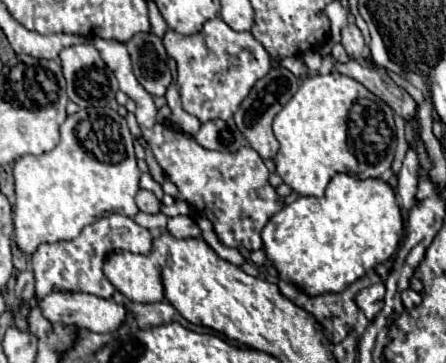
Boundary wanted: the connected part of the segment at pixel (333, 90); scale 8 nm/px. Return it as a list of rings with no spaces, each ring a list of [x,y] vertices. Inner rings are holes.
[[[339,72],[307,76],[301,82],[297,94],[275,116],[273,132],[281,144],[275,156],[277,174],[299,196],[317,196],[317,198],[323,196],[327,182],[337,172],[355,174],[359,178],[385,178],[391,170],[391,162],[397,148],[397,136],[395,136],[397,130],[395,130],[393,110],[373,92],[369,92],[363,84]]]

